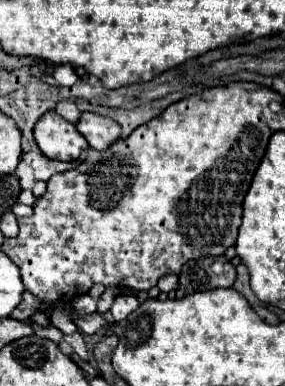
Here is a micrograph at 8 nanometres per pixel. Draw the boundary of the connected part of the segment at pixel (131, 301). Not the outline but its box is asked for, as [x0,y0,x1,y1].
[110,295,138,321]

